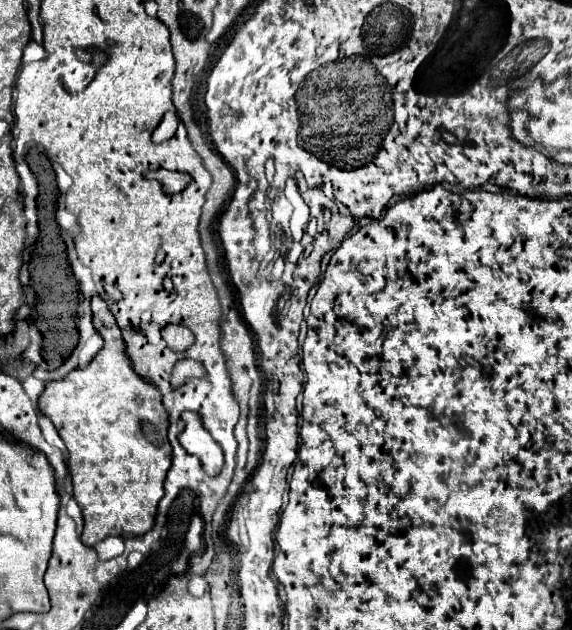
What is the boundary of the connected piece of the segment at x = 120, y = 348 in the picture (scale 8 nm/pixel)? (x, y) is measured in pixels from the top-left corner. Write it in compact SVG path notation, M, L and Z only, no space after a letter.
M102 298L92 300L94 326L104 338L104 348L92 358L86 368L70 372L64 380L48 382L40 396L40 412L52 420L60 438L64 440L70 460L70 476L74 484L74 498L84 514L82 542L94 546L106 536L142 536L152 530L156 520L156 506L164 496L164 478L172 466L172 446L168 442L168 412L162 404L162 394L156 386L140 378L128 362L126 342L114 314L108 310Z

